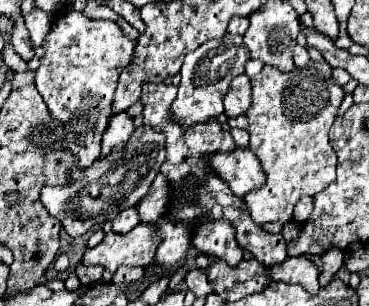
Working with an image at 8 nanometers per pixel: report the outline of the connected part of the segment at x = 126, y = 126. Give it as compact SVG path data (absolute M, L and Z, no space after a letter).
M125 111L117 113L115 117L111 117L111 123L103 135L103 151L101 151L101 157L107 157L109 153L113 151L119 151L127 145L129 137L133 135L135 131L135 125L133 125L133 117L129 117Z

